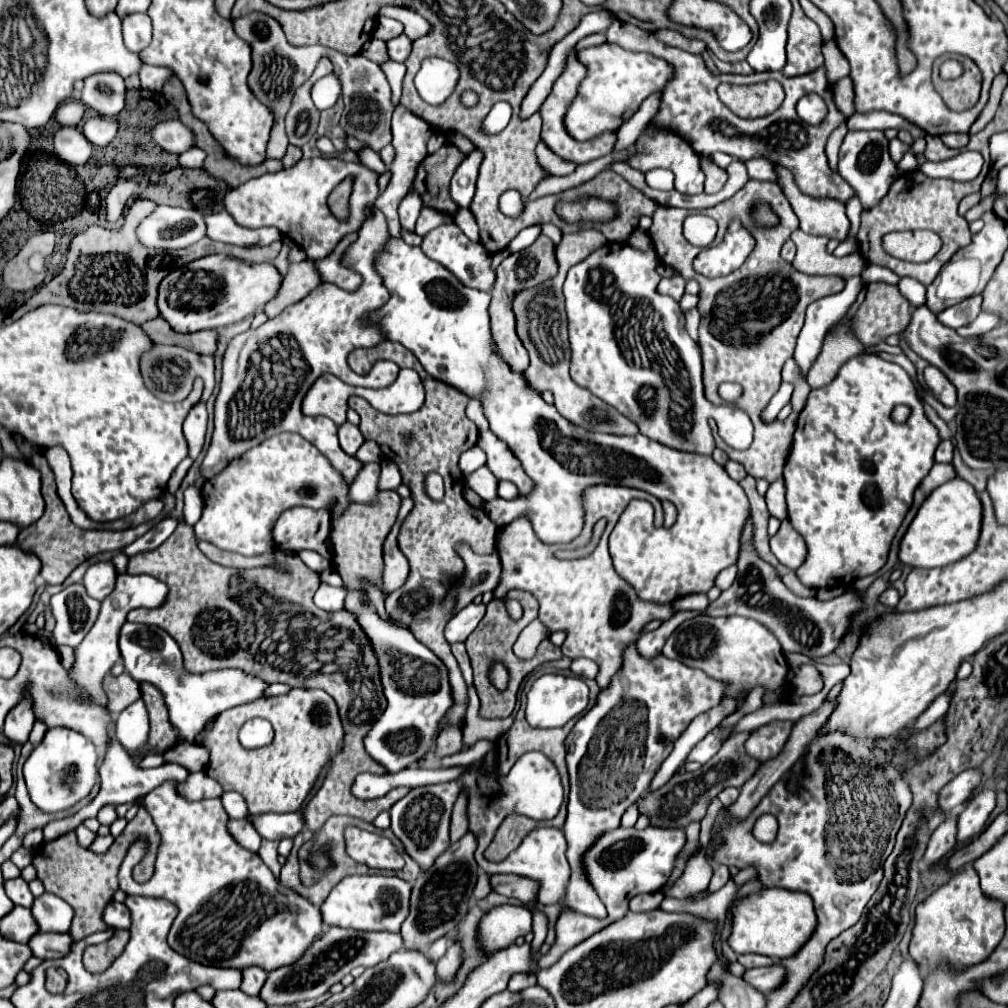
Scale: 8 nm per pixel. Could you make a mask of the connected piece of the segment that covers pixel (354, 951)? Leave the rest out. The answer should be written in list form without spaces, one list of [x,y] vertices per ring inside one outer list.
[[[331,926],[321,940],[317,940],[305,956],[295,962],[293,966],[285,966],[279,970],[273,970],[261,988],[259,998],[267,1004],[295,1004],[299,1000],[311,1000],[321,994],[325,994],[333,984],[341,982],[343,976],[347,976],[357,966],[375,966],[383,960],[387,960],[393,952],[403,948],[401,934],[391,932],[359,932],[359,930],[347,930]]]

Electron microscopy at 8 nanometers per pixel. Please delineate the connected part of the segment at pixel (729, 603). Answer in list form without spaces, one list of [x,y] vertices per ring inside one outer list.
[[[749,520],[741,538],[741,552],[737,560],[737,568],[739,568],[737,580],[733,582],[729,590],[721,592],[721,596],[713,600],[703,614],[707,616],[737,614],[737,616],[761,622],[767,630],[771,630],[771,634],[775,634],[783,654],[799,652],[805,656],[825,656],[833,652],[849,628],[849,616],[861,608],[859,596],[853,590],[847,590],[839,598],[821,602],[815,598],[799,598],[791,594],[791,590],[781,582],[775,568],[759,560],[759,556],[753,550],[751,538],[753,538],[753,530]]]

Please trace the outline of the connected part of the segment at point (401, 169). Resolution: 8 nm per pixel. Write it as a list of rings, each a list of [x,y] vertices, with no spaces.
[[[397,106],[395,112],[393,112],[393,148],[395,148],[395,160],[391,162],[391,180],[389,180],[389,186],[387,190],[375,200],[375,208],[381,210],[387,218],[387,226],[389,226],[389,232],[391,236],[401,236],[399,230],[401,230],[401,224],[399,224],[399,214],[397,214],[397,208],[399,208],[399,202],[403,200],[403,194],[409,192],[411,184],[413,184],[413,178],[415,178],[415,172],[417,172],[417,166],[421,164],[421,160],[427,156],[427,142],[433,134],[431,126],[417,118],[415,114],[411,114],[409,110],[405,110],[403,106]]]

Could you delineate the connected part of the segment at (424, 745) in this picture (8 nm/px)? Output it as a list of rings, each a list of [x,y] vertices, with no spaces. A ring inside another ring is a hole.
[[[333,566],[323,570],[319,576],[321,582],[327,582],[329,586],[341,586],[347,592],[345,610],[355,614],[359,626],[363,626],[373,646],[373,652],[379,662],[379,674],[383,682],[383,694],[387,698],[387,708],[381,714],[381,718],[373,724],[369,734],[363,738],[363,744],[367,754],[387,772],[399,772],[423,758],[425,754],[435,752],[437,724],[453,704],[447,668],[429,648],[417,642],[407,628],[383,620],[373,608],[369,608],[361,592],[347,588]]]

